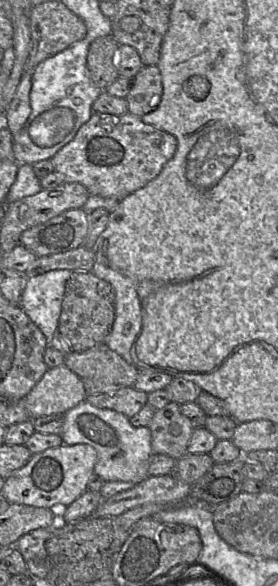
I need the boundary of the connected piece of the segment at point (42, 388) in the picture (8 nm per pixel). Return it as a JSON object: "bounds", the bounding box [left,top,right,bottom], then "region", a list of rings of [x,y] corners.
{"bounds":[22,365,87,417],"region":[[[65,365],[48,368],[40,381],[22,399],[31,417],[65,414],[87,398],[82,380]]]}

